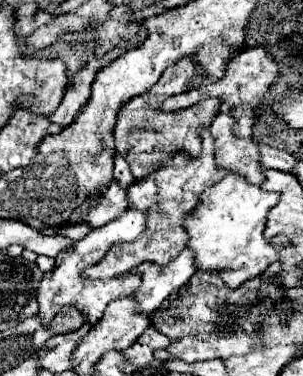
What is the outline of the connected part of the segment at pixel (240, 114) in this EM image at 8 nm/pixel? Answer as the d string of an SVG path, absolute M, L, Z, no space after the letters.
M263 47L245 49L239 55L235 55L231 61L227 61L225 75L219 81L203 85L199 89L191 89L191 91L181 93L181 95L173 95L173 97L169 97L169 99L165 99L161 103L159 111L179 111L179 109L187 109L191 105L199 103L201 99L217 97L219 99L219 111L235 117L235 133L237 133L237 137L251 137L253 109L263 103L263 97L269 93L269 83L273 79L277 79L277 77L279 77L279 67Z

